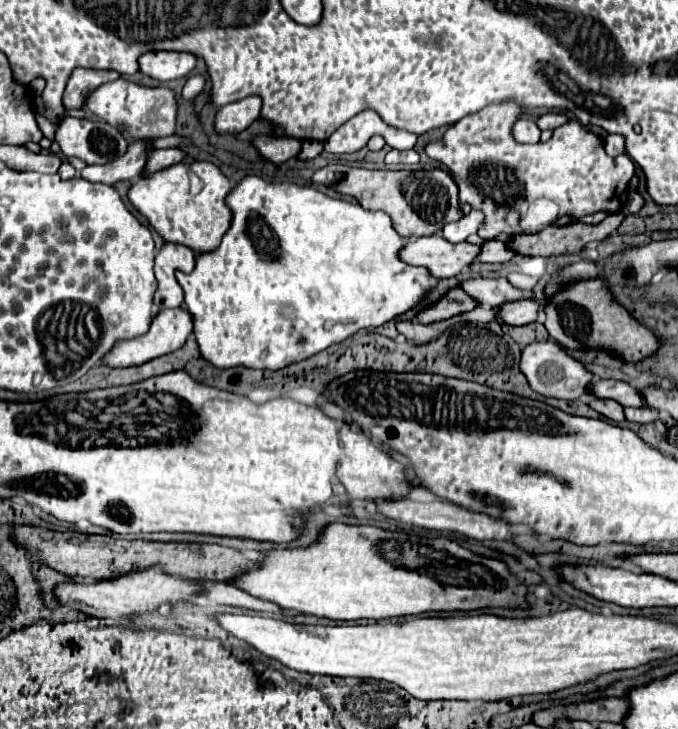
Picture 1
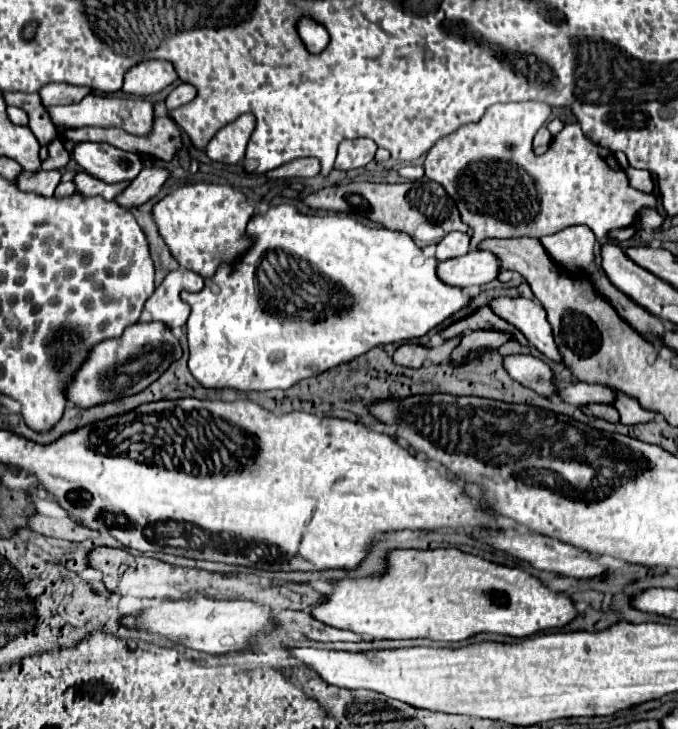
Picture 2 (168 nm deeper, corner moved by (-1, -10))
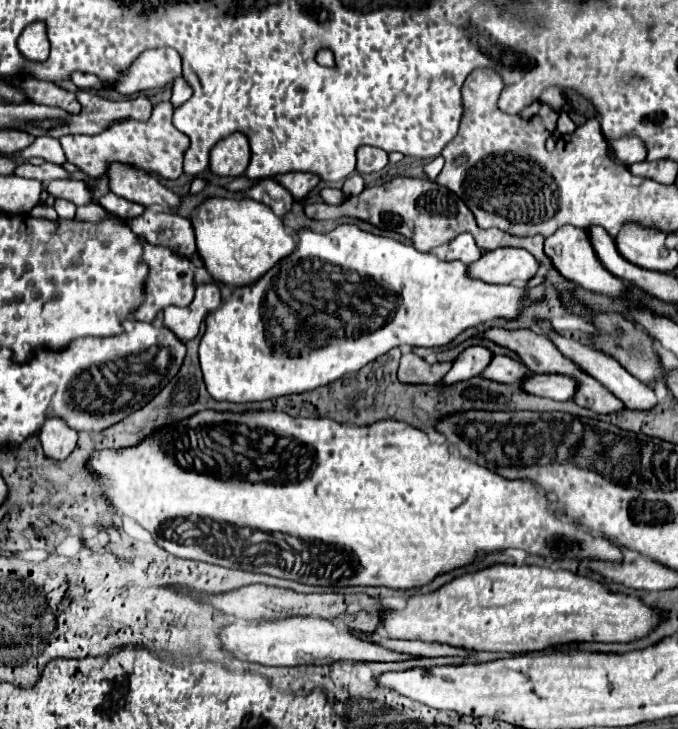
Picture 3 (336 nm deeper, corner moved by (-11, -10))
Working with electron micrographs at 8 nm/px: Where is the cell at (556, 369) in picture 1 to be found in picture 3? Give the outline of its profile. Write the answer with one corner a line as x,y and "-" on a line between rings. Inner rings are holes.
494,356
482,376
488,376
488,380
500,380
504,384
512,384
522,382
524,376
528,376
528,368
524,366
524,362
514,360
510,356

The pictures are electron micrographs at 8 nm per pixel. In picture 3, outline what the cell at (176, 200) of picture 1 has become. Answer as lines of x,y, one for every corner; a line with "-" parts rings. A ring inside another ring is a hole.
206,198
198,204
190,222
206,270
214,280
234,288
258,280
268,268
272,268
272,264
276,264
276,260
288,256
296,246
294,236
286,232
282,220
266,204
252,198

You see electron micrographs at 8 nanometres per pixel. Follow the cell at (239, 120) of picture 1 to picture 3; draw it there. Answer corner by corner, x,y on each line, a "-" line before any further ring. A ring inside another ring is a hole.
234,132
228,138
220,140
212,148
210,170
220,176
238,176
250,164
250,144
248,136
242,132

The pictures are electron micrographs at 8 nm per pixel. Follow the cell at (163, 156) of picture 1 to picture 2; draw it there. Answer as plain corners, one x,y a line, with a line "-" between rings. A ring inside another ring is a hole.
146,166
126,188
124,192
120,192
114,202
122,204
122,208
130,210
134,206
140,206
144,202
148,202
150,198
154,198
162,184
168,180
168,170
164,168
156,168
156,166

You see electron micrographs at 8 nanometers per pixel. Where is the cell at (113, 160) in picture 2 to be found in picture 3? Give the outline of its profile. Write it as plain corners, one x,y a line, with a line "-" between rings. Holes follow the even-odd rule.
110,162
106,176
110,180
110,190
130,202
138,202
142,206
160,204
164,208
176,206
180,202
178,196
164,188
154,174
144,172
132,164

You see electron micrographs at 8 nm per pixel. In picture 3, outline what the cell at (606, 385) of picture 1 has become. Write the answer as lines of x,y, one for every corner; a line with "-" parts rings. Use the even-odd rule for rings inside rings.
530,374
522,388
536,396
552,398
552,400
572,400
578,390
578,380
562,374

